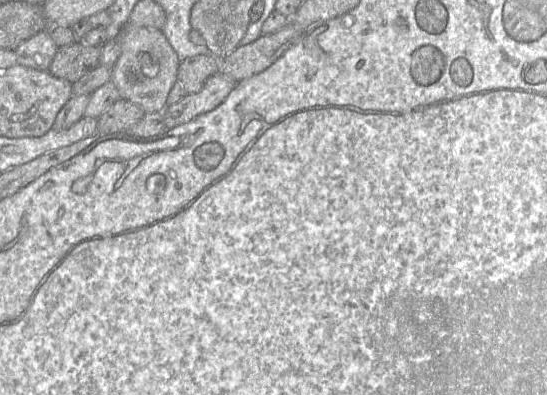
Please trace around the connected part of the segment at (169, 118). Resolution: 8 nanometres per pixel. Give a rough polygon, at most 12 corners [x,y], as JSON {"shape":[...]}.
{"shape":[[222,72],[162,113],[166,128],[215,109],[237,82]]}

